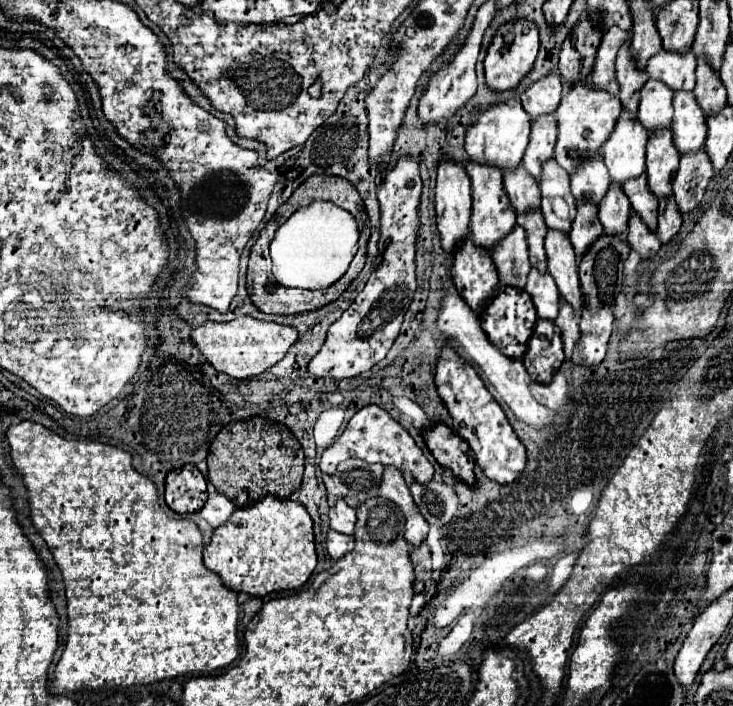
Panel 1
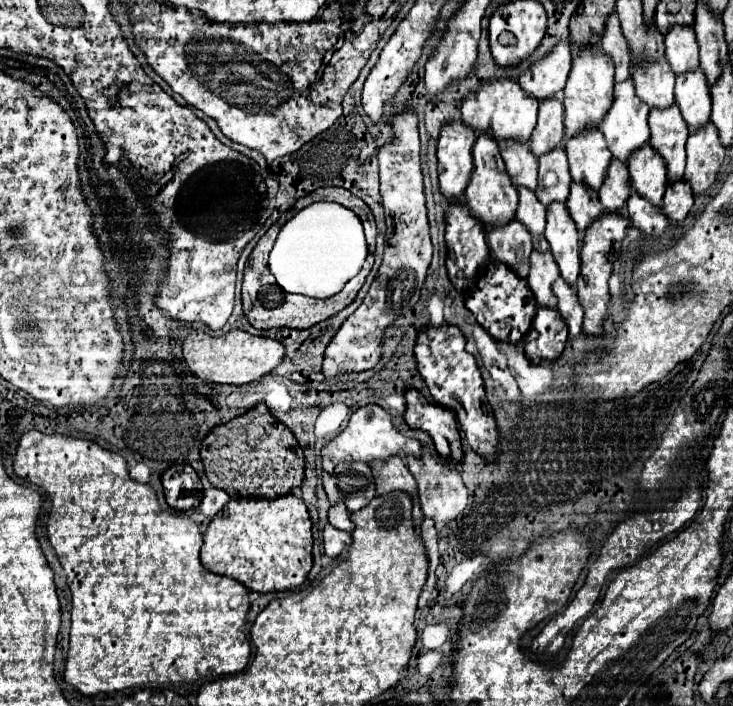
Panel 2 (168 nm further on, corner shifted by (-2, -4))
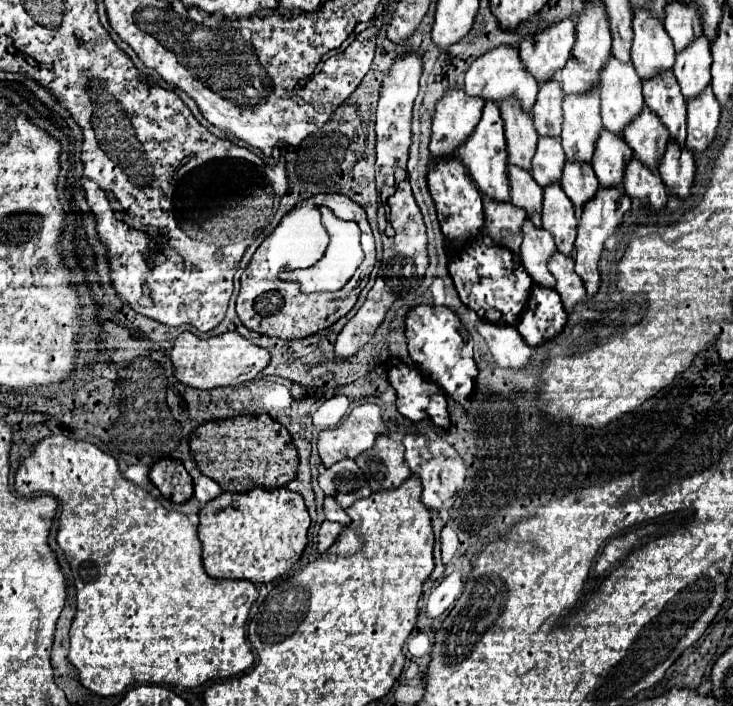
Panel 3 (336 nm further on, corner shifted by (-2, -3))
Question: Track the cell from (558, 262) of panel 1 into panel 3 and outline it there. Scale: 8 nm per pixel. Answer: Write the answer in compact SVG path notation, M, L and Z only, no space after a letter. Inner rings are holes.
M556 182L544 188L542 226L554 236L558 252L562 252L564 256L572 256L578 220L574 216L572 202Z

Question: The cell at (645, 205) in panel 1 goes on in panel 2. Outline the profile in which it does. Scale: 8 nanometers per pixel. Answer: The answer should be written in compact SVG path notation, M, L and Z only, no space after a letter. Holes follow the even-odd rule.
M644 143L638 151L632 151L628 157L628 169L632 177L632 187L636 193L644 195L654 205L662 205L666 191L666 163L652 149L650 143Z

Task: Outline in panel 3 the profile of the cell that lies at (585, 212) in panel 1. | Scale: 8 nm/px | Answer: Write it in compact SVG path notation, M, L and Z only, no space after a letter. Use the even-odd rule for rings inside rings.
M566 162L560 186L574 204L576 214L582 212L586 202L590 202L600 188L596 182L596 174L592 174L592 166L584 166L578 162Z

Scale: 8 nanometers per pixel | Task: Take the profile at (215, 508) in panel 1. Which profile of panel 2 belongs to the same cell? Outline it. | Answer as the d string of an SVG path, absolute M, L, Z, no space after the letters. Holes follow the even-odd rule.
M206 483L206 485L204 485L204 497L202 497L198 509L200 509L208 519L212 519L212 515L216 515L228 501L230 501L230 497L228 497L226 491L216 489L216 487L212 487L210 483Z

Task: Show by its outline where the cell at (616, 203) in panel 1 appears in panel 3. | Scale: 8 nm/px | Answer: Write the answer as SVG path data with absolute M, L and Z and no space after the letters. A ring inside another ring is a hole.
M602 130L592 160L592 168L598 176L600 188L618 188L624 180L626 164L630 160L632 160L632 150L622 140L622 136Z

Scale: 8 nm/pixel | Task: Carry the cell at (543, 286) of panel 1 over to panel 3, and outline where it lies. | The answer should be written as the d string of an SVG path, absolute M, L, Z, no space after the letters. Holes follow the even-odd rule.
M530 220L524 222L524 240L520 248L520 260L528 270L530 278L542 288L554 288L554 278L548 270L548 260L556 252L554 238L542 228L536 228Z

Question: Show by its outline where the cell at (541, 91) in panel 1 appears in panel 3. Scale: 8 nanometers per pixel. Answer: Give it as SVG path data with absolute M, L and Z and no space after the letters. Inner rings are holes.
M570 18L548 26L536 38L524 38L520 44L520 60L528 74L540 84L554 78L568 62L574 46L574 24Z

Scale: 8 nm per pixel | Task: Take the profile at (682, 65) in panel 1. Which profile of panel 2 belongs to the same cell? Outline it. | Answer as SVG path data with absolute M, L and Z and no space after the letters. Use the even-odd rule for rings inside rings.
M670 27L666 33L666 57L676 75L698 67L698 43L692 27Z

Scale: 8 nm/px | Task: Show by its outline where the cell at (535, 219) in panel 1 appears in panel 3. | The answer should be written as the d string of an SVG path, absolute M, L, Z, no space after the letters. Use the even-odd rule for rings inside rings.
M508 166L508 178L510 178L510 202L518 208L524 208L528 218L536 228L542 226L542 188L534 182L534 178L520 170L518 166Z

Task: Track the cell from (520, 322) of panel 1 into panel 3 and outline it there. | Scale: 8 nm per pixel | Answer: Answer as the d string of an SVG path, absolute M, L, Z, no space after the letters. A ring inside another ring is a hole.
M482 234L476 242L470 242L456 250L448 250L448 258L450 258L448 270L456 284L460 300L468 308L472 308L478 314L478 318L486 320L484 314L494 308L502 314L498 324L514 326L518 322L534 282L532 278L528 278L528 272L524 270L524 266L520 266L520 258L514 252L504 250L490 236Z

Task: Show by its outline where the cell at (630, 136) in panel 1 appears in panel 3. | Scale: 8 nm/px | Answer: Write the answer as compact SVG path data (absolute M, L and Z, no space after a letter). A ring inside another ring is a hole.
M610 58L600 78L600 100L604 128L620 136L632 118L636 118L644 108L642 80L636 70L632 70L632 62L624 64Z

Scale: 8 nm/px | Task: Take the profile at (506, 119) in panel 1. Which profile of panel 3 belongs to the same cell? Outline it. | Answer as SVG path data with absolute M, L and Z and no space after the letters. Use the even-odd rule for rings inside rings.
M498 46L490 52L486 52L484 56L480 56L470 70L466 72L466 80L464 80L464 92L468 96L478 96L482 100L492 100L492 102L504 102L508 98L516 98L520 102L520 108L524 112L530 114L534 102L536 102L536 94L538 94L538 82L526 74L518 50L508 48L508 46Z

